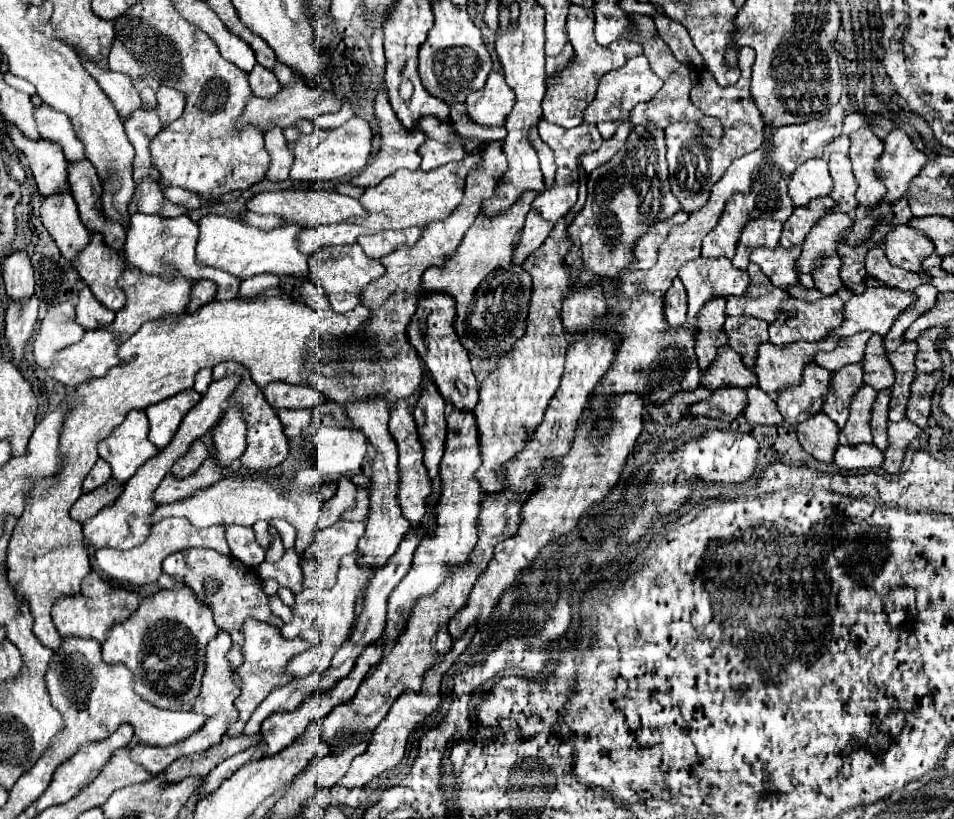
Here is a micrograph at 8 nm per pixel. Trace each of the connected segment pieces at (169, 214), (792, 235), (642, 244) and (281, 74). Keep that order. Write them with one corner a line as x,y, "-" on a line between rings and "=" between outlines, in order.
165,199
165,203
161,205
161,215
165,215
165,218
175,218
181,215
187,215
188,216
188,210
181,205
173,204
170,201
167,201
=
817,197
811,199
807,205
803,207
793,207
793,215
783,223
783,233
781,233
781,241
779,245
801,245
803,237
807,235
807,229
811,229
811,225
815,225
815,221
825,213
825,209
829,205
835,205
831,201
831,197
=
681,209
675,213
675,217
669,217
665,221
657,221
653,225
649,225
649,231
645,235
639,237
639,241
635,241
635,249
633,249
633,265
627,269
629,271
637,271
637,269
649,269
651,265
655,265
655,257
657,257
657,245
663,243
663,237
667,237
667,233
671,231
671,225
681,225
683,221
687,221
687,213
=
277,61
277,63
275,63
273,73
275,73
275,77
279,79
279,83
283,83
283,85
287,85
287,83
293,79
293,69
291,69
291,67
287,67
287,65
285,65
285,63
281,63
281,61

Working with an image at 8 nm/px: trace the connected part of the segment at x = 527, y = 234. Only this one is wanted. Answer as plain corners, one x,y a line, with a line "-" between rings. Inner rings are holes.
531,209
527,213
527,219
525,219
525,227
521,231
521,241
519,245
515,247
515,257
513,257
513,263
515,265
521,265
545,239
547,235
551,233
553,225
549,221
543,221
539,217
539,213
535,213
535,209

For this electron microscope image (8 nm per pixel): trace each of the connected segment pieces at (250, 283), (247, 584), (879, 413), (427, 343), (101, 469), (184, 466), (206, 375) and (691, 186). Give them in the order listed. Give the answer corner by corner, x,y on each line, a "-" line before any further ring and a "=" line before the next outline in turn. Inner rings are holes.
261,273
255,277
249,277
241,283
241,295
243,297
253,297
261,291
265,291
267,287
277,287
279,285
279,277
273,273
=
185,549
185,551
177,551
171,557
167,557
163,561
163,571
169,573
173,579
187,583
195,595
199,597
199,601
205,601
207,605
213,607
215,613
215,623
219,629
227,631
233,639
233,647
227,653
227,661
231,661
231,669
233,669
233,679
237,685
241,685
239,677
237,677
237,667
243,661
243,655
239,653
241,645
243,645
243,621
247,617
255,617
259,621
265,623
275,623
273,613
269,609
267,603
267,595
261,591
261,580
254,570
243,567
241,563
237,563
231,557
223,557
217,551
211,549
=
881,389
871,409
873,445
879,447
881,451
887,447
887,405
889,405
889,389
=
425,293
423,297
419,297
417,303
417,313
413,315
409,327
407,327
407,337
409,341
415,345
421,361
425,363
425,367
429,369
429,375
433,379
433,383
437,385
437,389
441,391
441,395
445,399
449,399
457,409
471,409
475,407
475,401
479,399
477,395
477,379
471,371
471,363
469,363
469,353
467,349
463,349
461,341
459,341
459,333
455,329
455,299
447,293
-
423,309
429,309
431,313
427,317
423,317
=
97,459
97,463
93,465
93,469
87,473
87,477
83,481
83,493
89,493
91,489
97,489
109,477
111,477
111,465
107,465
105,459
=
197,439
197,441
189,447
189,451
187,451
179,461
175,461
175,465
171,467
171,473
173,473
175,477
187,477
187,475
195,473
195,469
199,469
199,465
201,465
207,457
209,457
209,451
205,449
203,441
=
201,369
201,371
197,373
197,377
195,377
195,387
193,387
193,389
203,395
203,393
207,391
209,383
211,383
211,369
=
743,47
739,53
739,69
741,77
735,85
721,87
713,73
707,67
691,67
691,103
701,109
703,115
717,117
723,127
723,137
713,139
699,123
671,123
665,127
667,137
667,161
671,169
671,191
681,201
681,207
687,213
693,213
699,209
699,205
707,203
707,197
711,193
713,183
717,181
717,175
713,173
725,173
725,169
737,159
743,157
763,143
763,117
759,107
755,105
751,97
751,67
755,61
755,51
751,47
-
683,173
695,173
691,181
683,183
-
699,177
699,179
695,179

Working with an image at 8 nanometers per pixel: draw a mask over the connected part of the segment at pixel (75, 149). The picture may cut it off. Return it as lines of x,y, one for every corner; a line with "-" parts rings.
49,105
35,107
35,123
39,129
39,135
47,141
55,141
61,145
67,161
81,161
85,159
85,151
81,141
75,137
75,131
71,127
71,121
65,113
59,113
51,109

